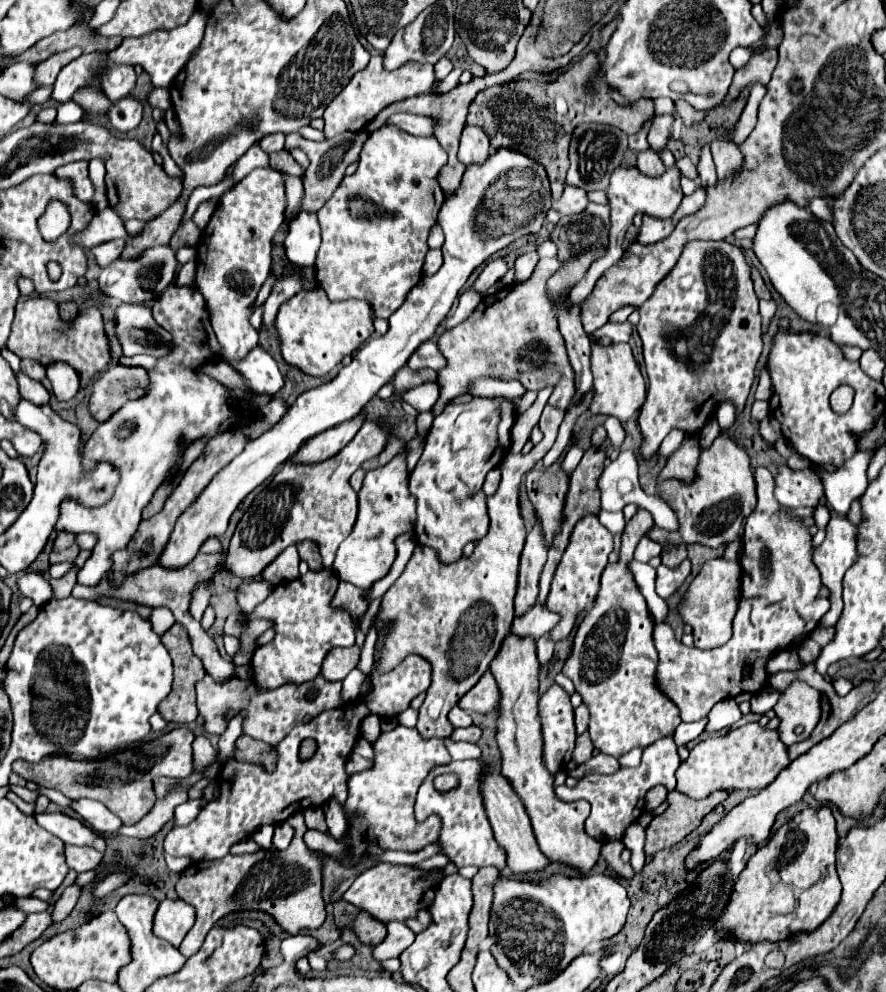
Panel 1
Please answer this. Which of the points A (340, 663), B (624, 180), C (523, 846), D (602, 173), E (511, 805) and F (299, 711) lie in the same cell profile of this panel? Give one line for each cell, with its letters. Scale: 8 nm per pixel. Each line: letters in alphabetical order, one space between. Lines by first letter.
A
B
C E
D
F

